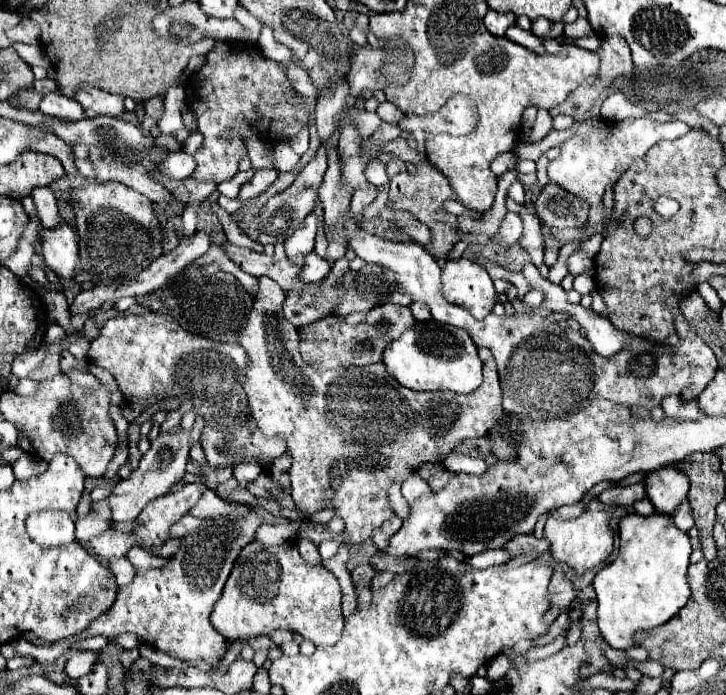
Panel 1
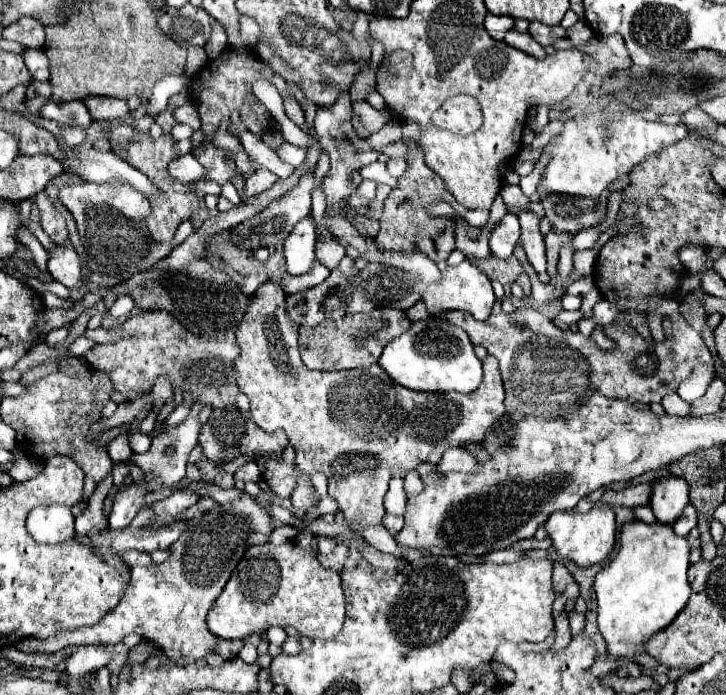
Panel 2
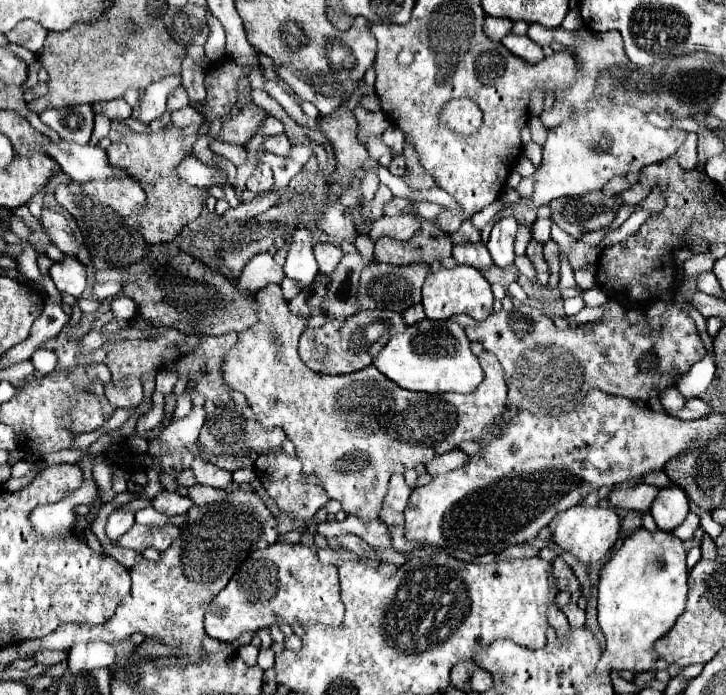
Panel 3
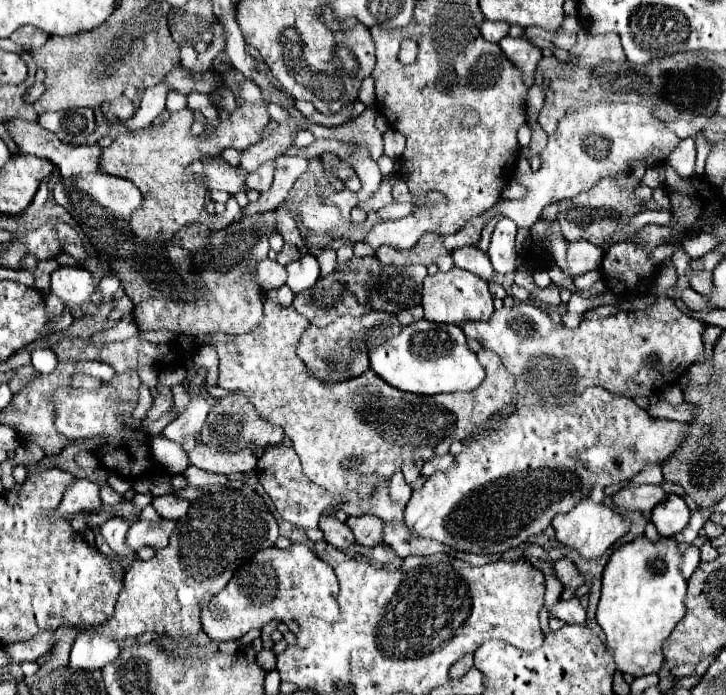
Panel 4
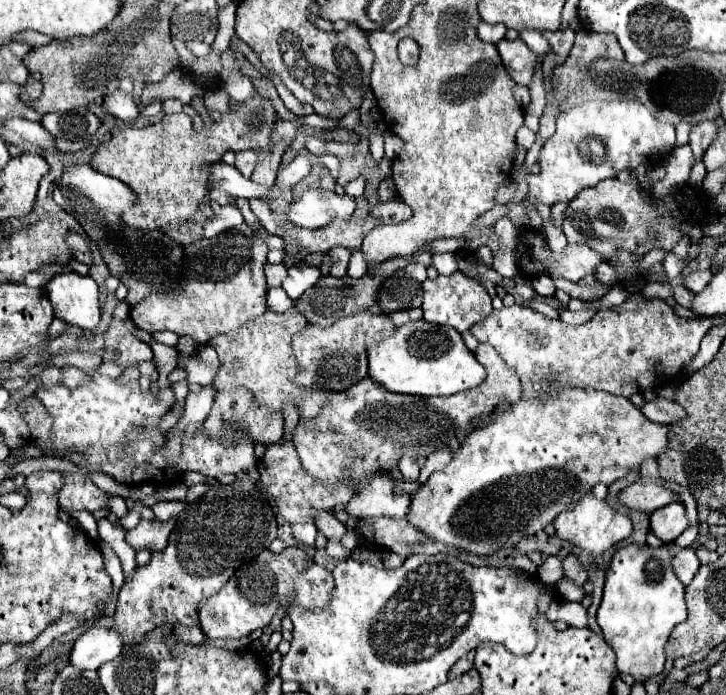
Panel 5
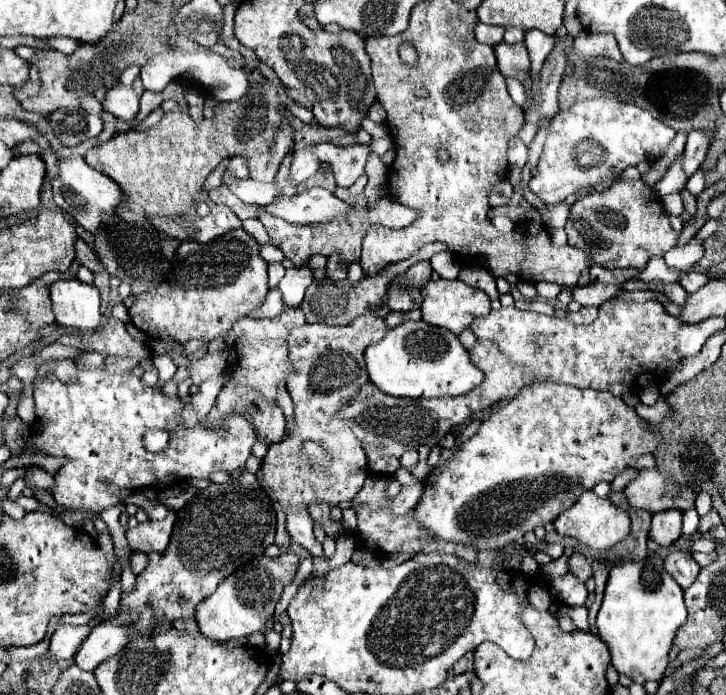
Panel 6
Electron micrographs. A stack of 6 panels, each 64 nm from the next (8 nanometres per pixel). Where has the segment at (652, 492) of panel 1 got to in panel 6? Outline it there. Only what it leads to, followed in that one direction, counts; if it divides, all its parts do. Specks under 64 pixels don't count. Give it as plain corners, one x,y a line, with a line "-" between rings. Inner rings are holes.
668,510
652,516
652,528
648,534
650,534
650,540
668,548
680,538
680,530
682,530
682,512

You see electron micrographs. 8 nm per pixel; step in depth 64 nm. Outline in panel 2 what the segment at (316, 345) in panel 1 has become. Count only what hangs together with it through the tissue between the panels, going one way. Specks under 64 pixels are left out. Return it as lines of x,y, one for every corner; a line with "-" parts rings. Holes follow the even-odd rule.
376,308
372,312
348,314
340,320
326,320
316,328
302,326
300,328
300,354
308,368
312,370
352,370
366,368
378,362
384,346
406,332
410,328
410,320
398,308

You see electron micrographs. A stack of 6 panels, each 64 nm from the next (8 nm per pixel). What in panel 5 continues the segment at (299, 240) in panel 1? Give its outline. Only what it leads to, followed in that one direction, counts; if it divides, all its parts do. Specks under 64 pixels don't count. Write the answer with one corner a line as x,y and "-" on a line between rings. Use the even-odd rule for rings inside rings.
302,262
294,268
288,268
288,276
282,282
282,288
286,290
290,300
298,300
304,294
304,290
316,284
318,278
320,278
320,270

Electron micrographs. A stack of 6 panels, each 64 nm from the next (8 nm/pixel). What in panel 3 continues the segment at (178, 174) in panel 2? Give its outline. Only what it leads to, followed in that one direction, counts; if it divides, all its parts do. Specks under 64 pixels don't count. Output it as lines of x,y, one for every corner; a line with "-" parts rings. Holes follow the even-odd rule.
194,156
182,160
182,164
178,166
178,174
180,174
182,180
186,180
188,184
198,186
198,188
212,188
212,186
222,186
224,188
224,186
234,186
214,166
202,164

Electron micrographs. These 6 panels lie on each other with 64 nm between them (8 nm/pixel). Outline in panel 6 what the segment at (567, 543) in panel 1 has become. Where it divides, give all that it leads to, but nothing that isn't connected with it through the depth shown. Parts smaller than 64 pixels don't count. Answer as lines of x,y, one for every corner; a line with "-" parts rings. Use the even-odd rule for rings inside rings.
586,490
580,494
580,498
576,500
572,508
562,512
554,520
554,526
558,534
572,536
594,550
606,550
606,548
612,548
616,542
620,542
630,532
630,518
626,510
620,510
608,498
600,498
596,496
594,490

